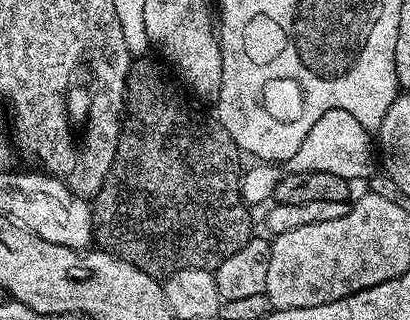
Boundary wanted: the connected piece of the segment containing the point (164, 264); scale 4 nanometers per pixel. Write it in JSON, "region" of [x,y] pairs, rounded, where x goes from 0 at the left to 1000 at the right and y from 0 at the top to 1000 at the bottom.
{"region":[[[334,178],[317,200],[312,241],[305,244],[302,344],[295,409],[285,428],[285,469],[273,475],[271,506],[263,513],[266,538],[251,578],[237,594],[237,606],[224,613],[222,644],[227,653],[227,744],[234,769],[261,788],[263,797],[310,816],[310,828],[329,828],[329,841],[349,841],[349,853],[359,853],[371,872],[400,878],[412,863],[437,853],[437,841],[495,841],[527,850],[529,834],[544,828],[544,816],[554,816],[554,803],[563,803],[563,791],[576,791],[583,778],[593,778],[593,766],[602,766],[602,753],[620,722],[615,703],[607,700],[610,650],[588,616],[593,475],[573,453],[563,416],[554,416],[554,403],[544,403],[544,391],[529,381],[512,350],[507,359],[505,350],[488,347],[488,341],[500,341],[473,328],[463,300],[420,244],[412,250],[393,225],[390,206],[395,209],[395,200],[373,178]]]}

